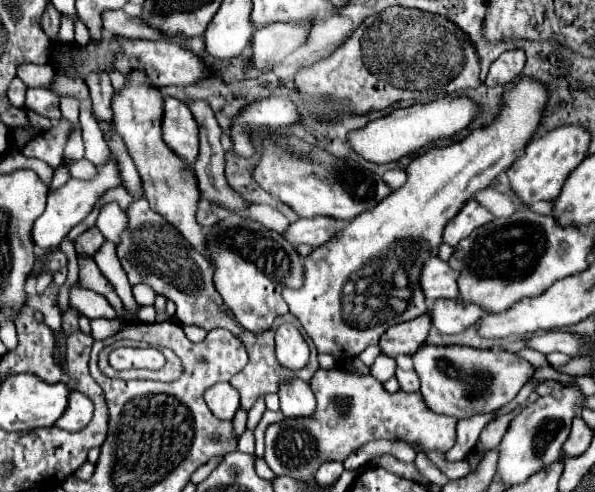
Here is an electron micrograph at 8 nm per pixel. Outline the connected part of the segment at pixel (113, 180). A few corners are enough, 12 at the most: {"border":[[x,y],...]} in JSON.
{"border":[[116,164],[98,166],[94,180],[70,178],[48,194],[32,226],[34,246],[56,248],[120,186]]}

